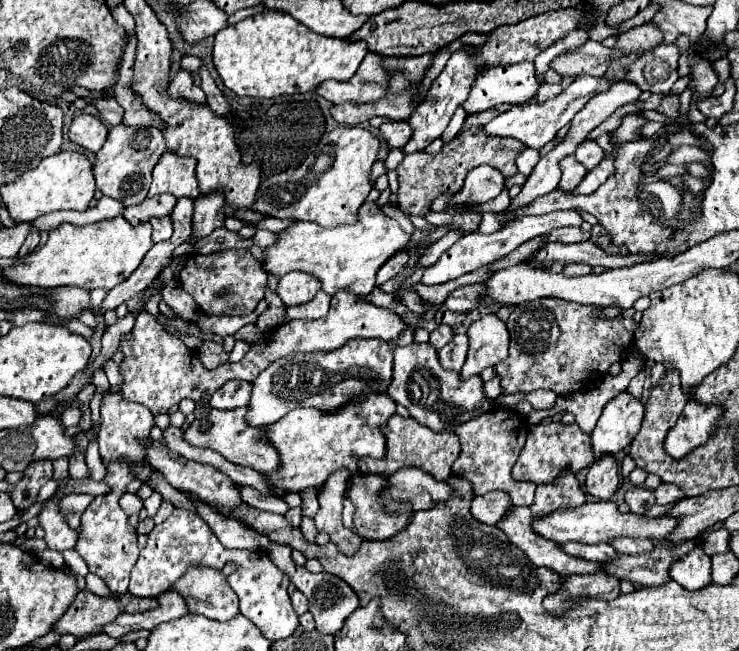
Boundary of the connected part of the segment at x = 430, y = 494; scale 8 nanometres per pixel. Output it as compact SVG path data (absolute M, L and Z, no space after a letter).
M401 468L401 472L387 478L387 484L391 488L389 496L409 500L413 510L433 508L453 494L447 482L435 480L427 472L421 472L421 468Z

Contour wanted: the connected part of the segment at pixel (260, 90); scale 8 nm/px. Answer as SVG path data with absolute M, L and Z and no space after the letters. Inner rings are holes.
M263 10L237 24L229 24L215 36L213 64L223 84L239 96L275 98L281 94L311 92L325 80L349 80L367 56L365 42L319 36L287 12Z

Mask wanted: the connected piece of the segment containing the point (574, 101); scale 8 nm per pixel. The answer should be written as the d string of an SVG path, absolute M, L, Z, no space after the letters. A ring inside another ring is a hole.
M577 76L559 96L555 96L553 100L547 100L543 104L525 104L525 106L513 106L509 112L493 118L487 126L483 126L483 132L489 136L511 136L519 142L523 142L529 148L543 148L549 140L555 138L555 134L573 120L575 112L579 112L589 98L593 98L597 92L605 92L605 88L609 88L609 82L604 76Z

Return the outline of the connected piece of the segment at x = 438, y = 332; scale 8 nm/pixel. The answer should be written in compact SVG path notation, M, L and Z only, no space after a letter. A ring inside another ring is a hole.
M439 324L439 326L431 332L429 342L431 342L437 350L441 350L447 342L451 342L451 338L453 338L453 328L451 328L449 324Z

